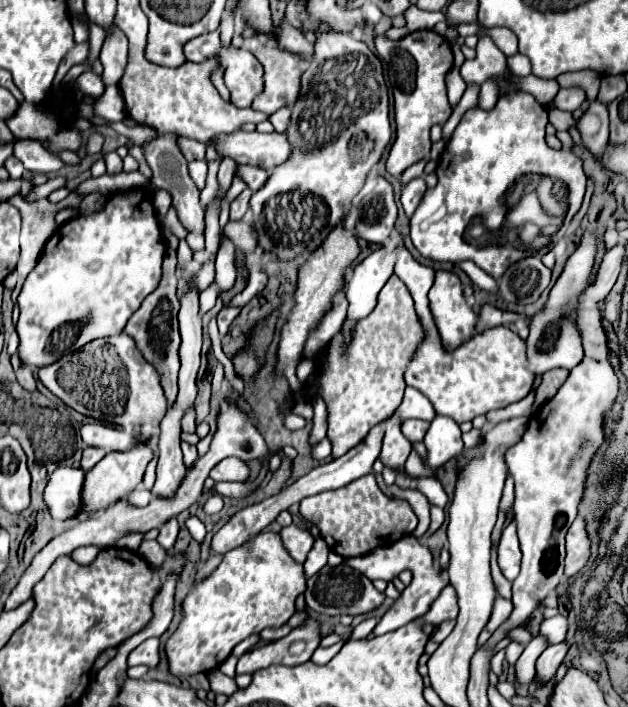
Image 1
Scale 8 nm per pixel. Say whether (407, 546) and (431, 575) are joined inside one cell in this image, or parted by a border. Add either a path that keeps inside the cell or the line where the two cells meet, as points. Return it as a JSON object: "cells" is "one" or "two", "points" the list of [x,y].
{"cells":"one","points":[[416,559],[418,568]]}

